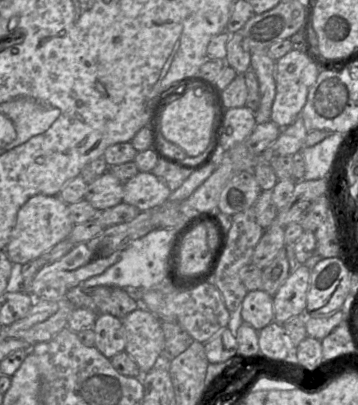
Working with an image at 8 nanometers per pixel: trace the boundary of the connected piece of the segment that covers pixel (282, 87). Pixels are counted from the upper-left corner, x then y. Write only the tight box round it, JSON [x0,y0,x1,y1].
[270,49,321,128]

